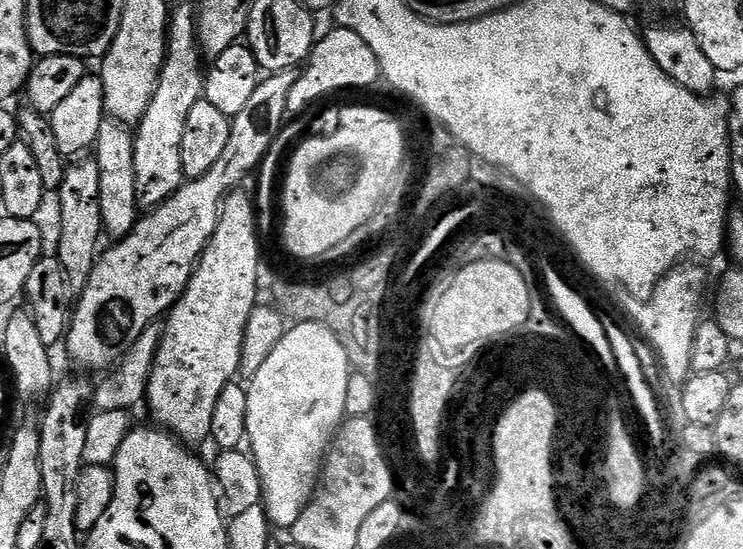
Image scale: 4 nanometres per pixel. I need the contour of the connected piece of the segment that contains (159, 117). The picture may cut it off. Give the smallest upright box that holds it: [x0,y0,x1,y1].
[134,4,205,209]

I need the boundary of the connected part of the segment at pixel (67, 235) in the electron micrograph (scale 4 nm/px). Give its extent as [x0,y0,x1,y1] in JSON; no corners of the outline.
[58,159,104,294]

